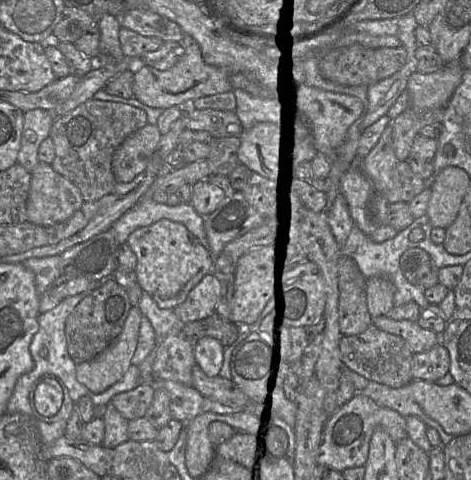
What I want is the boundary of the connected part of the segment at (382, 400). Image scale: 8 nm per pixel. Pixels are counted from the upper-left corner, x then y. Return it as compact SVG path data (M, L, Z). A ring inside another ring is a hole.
M369 381L368 385L363 390L358 391L358 393L371 398L382 407L397 411L404 417L409 415L419 417L427 426L441 433L439 435L443 446L448 444L447 437L444 435L444 429L437 421L426 415L414 400L411 395L411 386L409 384L399 388L392 388L375 381Z

